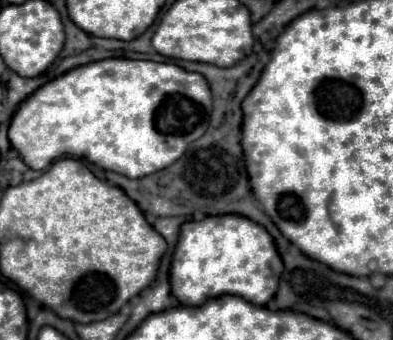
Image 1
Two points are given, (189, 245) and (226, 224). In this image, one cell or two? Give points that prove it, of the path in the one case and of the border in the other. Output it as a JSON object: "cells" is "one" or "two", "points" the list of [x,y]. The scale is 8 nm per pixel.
{"cells":"one","points":[[197,248],[207,226]]}

